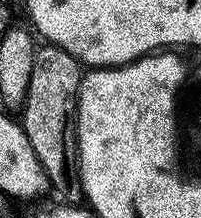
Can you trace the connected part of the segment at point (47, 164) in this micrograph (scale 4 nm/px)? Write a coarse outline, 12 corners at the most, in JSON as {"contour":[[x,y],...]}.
{"contour":[[36,48],[21,124],[63,199],[83,197],[81,62]]}

